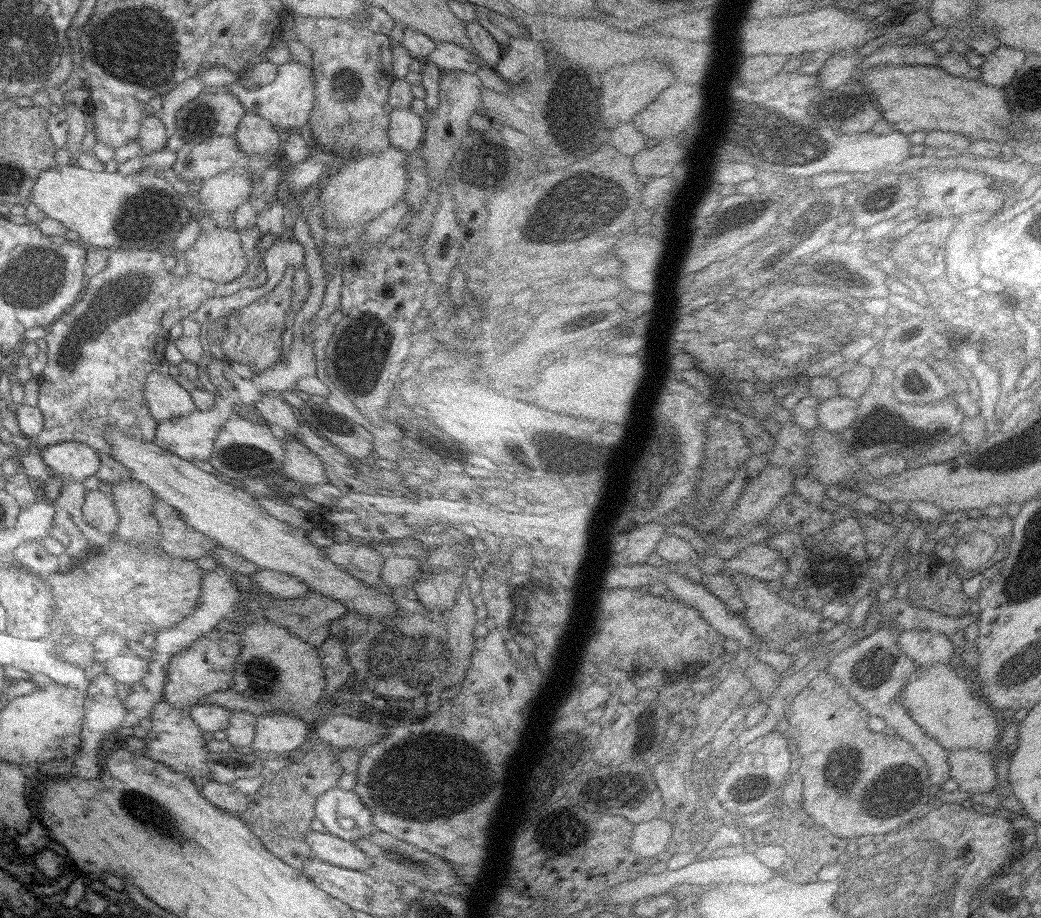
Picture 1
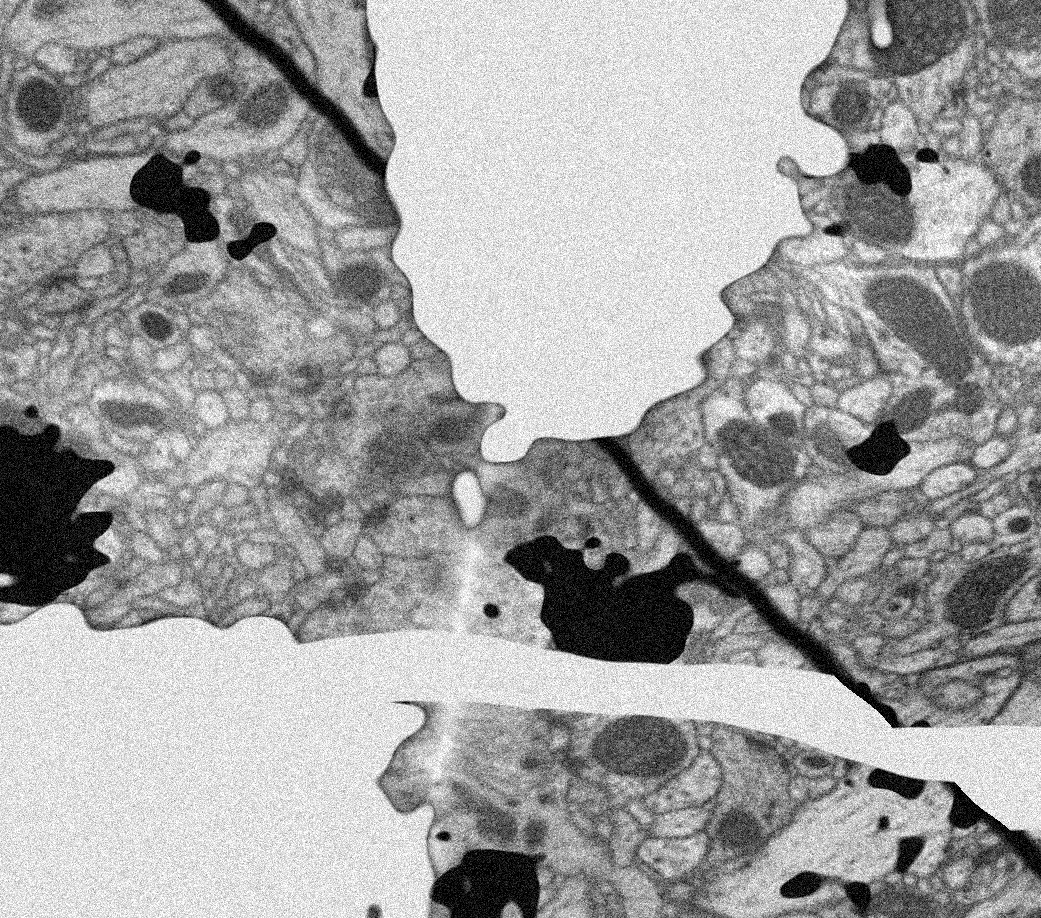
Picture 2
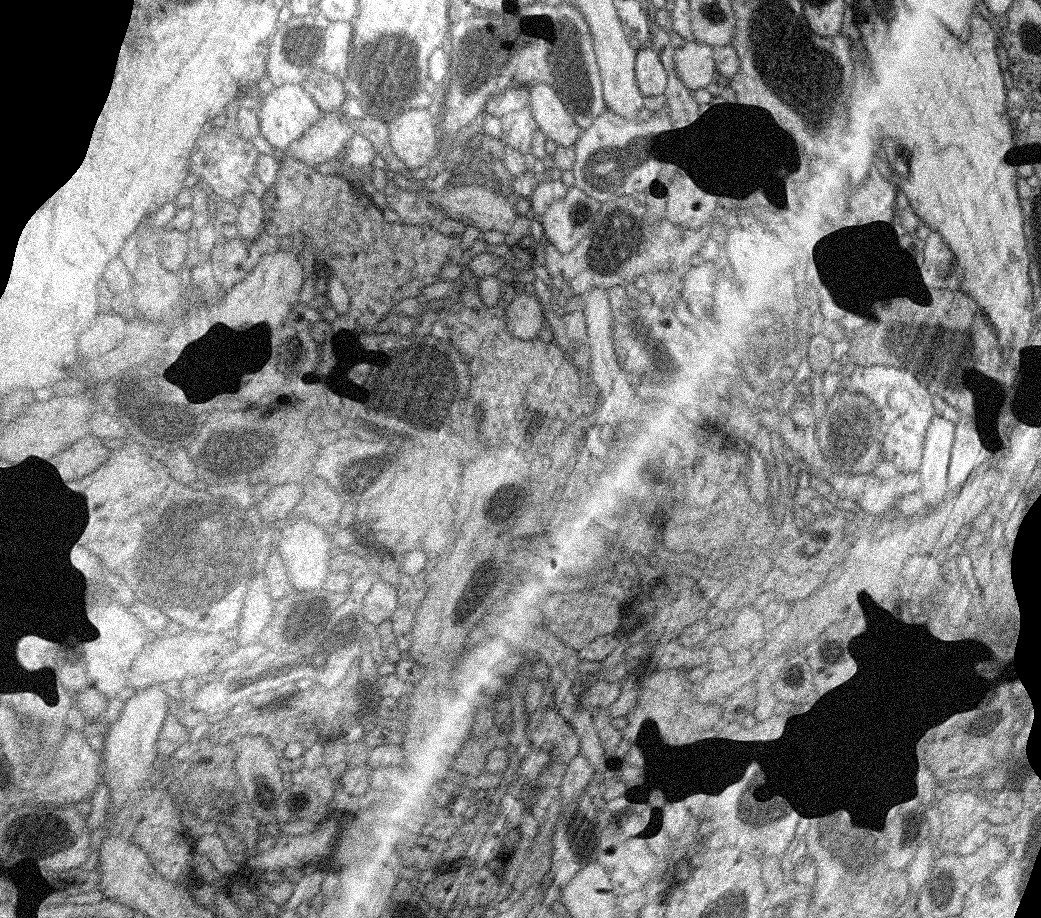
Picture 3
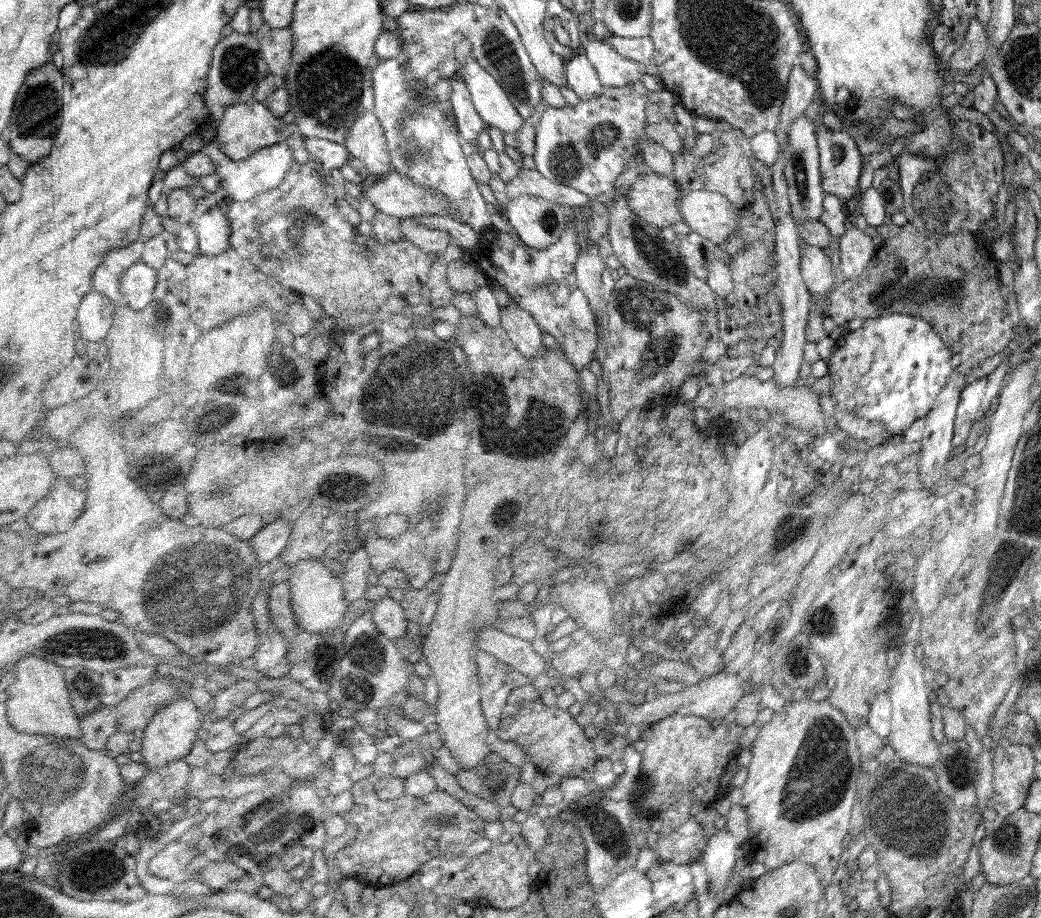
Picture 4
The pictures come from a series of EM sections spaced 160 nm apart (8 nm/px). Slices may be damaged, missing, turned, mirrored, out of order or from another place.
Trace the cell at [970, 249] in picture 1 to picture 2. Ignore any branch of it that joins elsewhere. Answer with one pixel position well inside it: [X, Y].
[96, 262]

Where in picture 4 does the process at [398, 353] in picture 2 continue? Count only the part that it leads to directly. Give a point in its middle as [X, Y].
[389, 617]

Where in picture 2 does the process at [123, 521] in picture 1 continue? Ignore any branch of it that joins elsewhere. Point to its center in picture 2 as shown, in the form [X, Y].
[867, 557]

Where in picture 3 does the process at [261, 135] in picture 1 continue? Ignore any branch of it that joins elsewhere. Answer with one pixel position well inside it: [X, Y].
[327, 89]

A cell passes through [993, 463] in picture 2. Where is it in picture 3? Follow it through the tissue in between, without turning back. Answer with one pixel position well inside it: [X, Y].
[637, 19]

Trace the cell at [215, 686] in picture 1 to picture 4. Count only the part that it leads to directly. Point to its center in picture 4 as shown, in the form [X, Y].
[843, 166]

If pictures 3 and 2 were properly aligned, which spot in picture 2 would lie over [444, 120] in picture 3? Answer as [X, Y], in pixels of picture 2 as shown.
[835, 274]

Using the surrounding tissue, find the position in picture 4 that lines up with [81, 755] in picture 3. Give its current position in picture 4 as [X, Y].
[115, 787]

